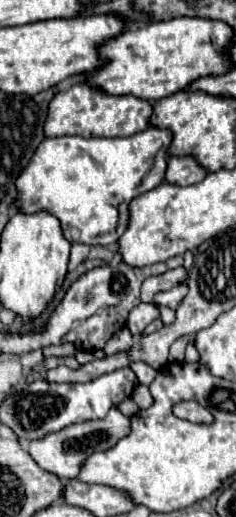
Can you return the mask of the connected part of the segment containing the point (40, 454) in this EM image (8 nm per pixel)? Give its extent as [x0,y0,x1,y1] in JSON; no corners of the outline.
[29,407,131,479]

